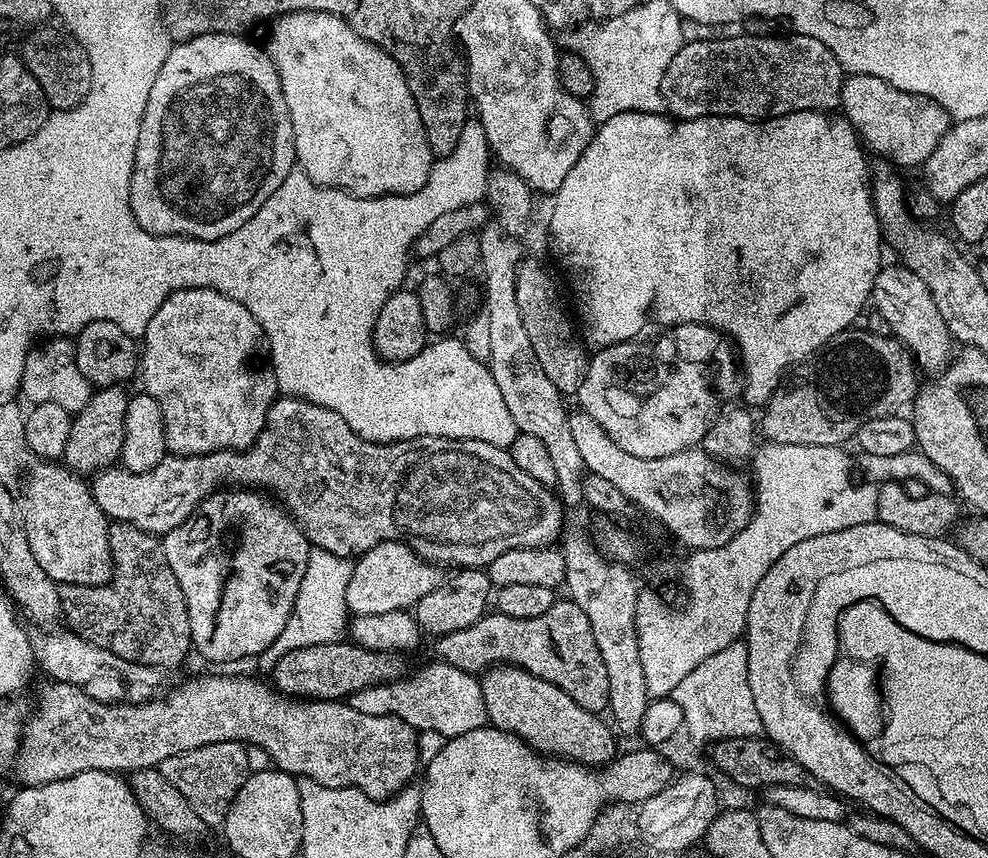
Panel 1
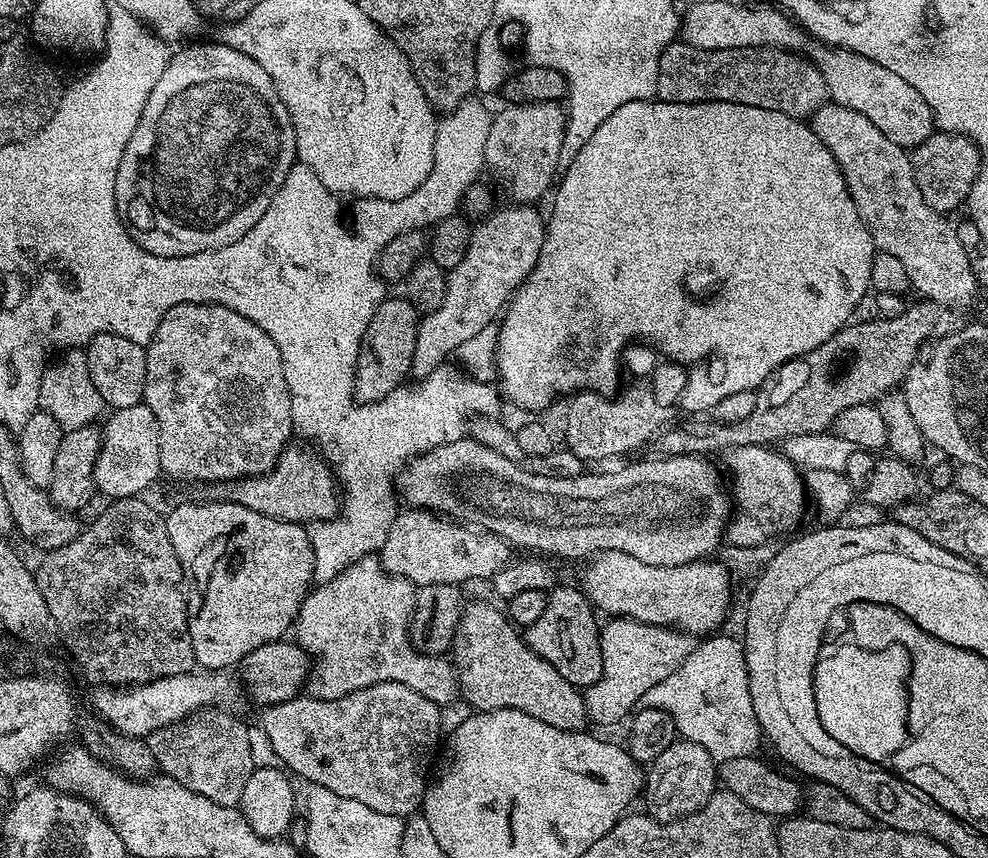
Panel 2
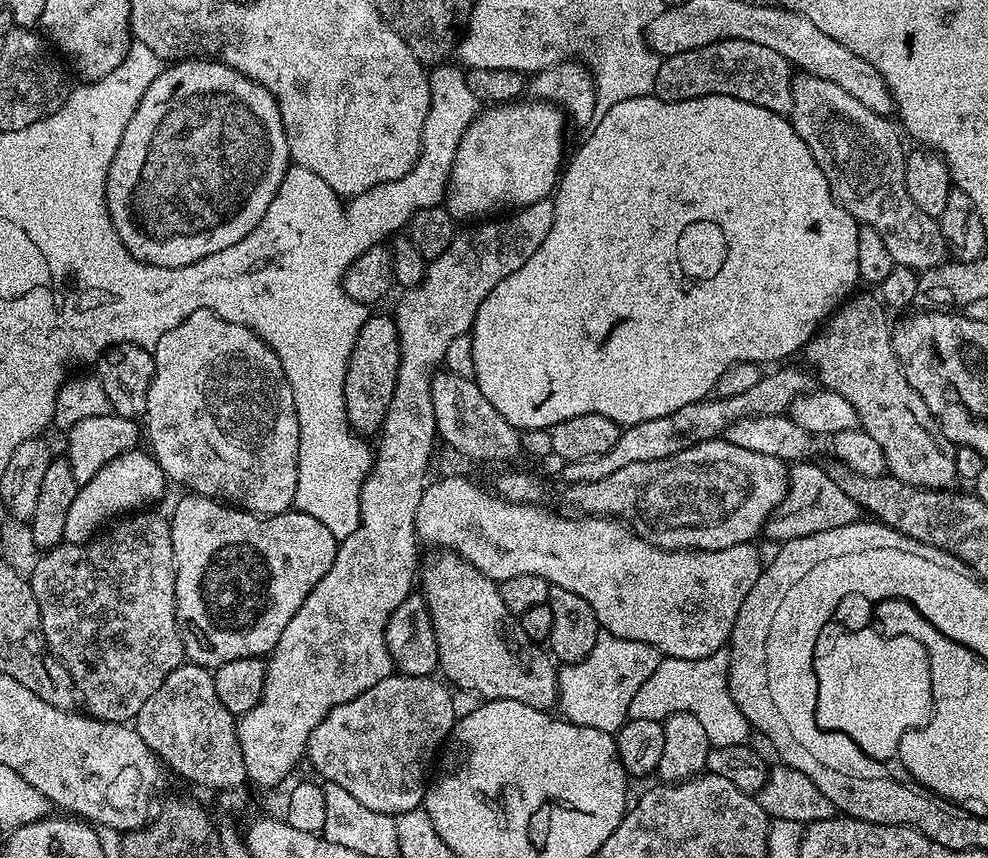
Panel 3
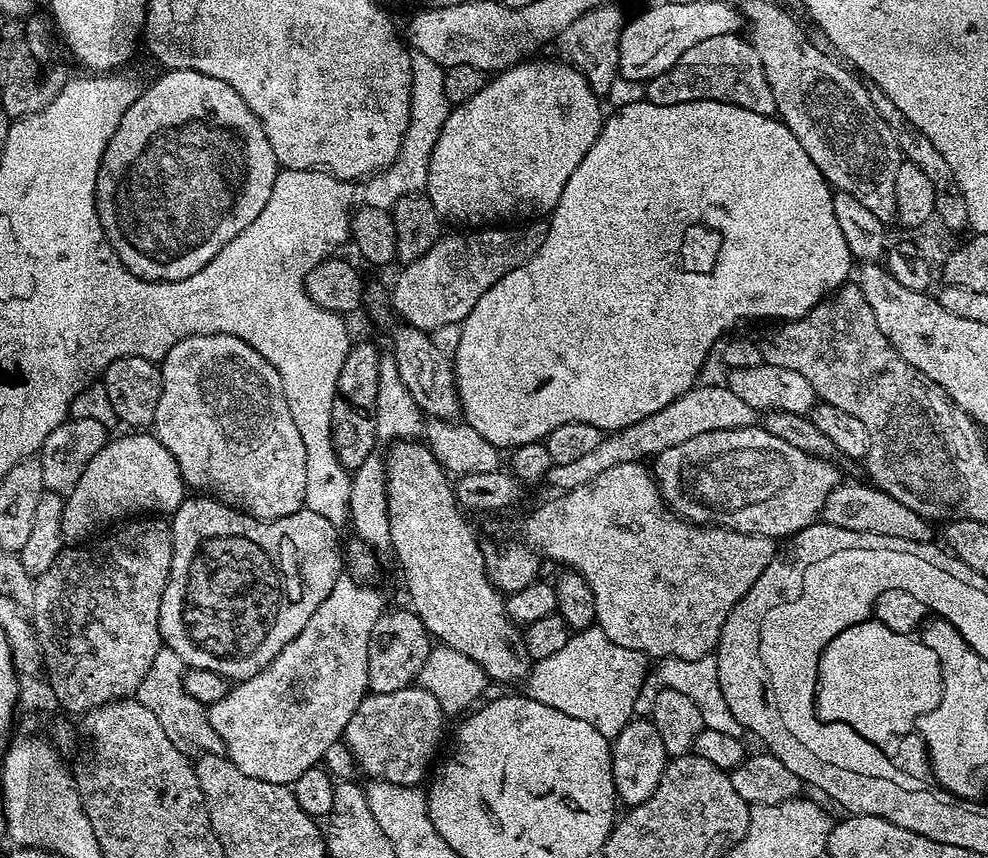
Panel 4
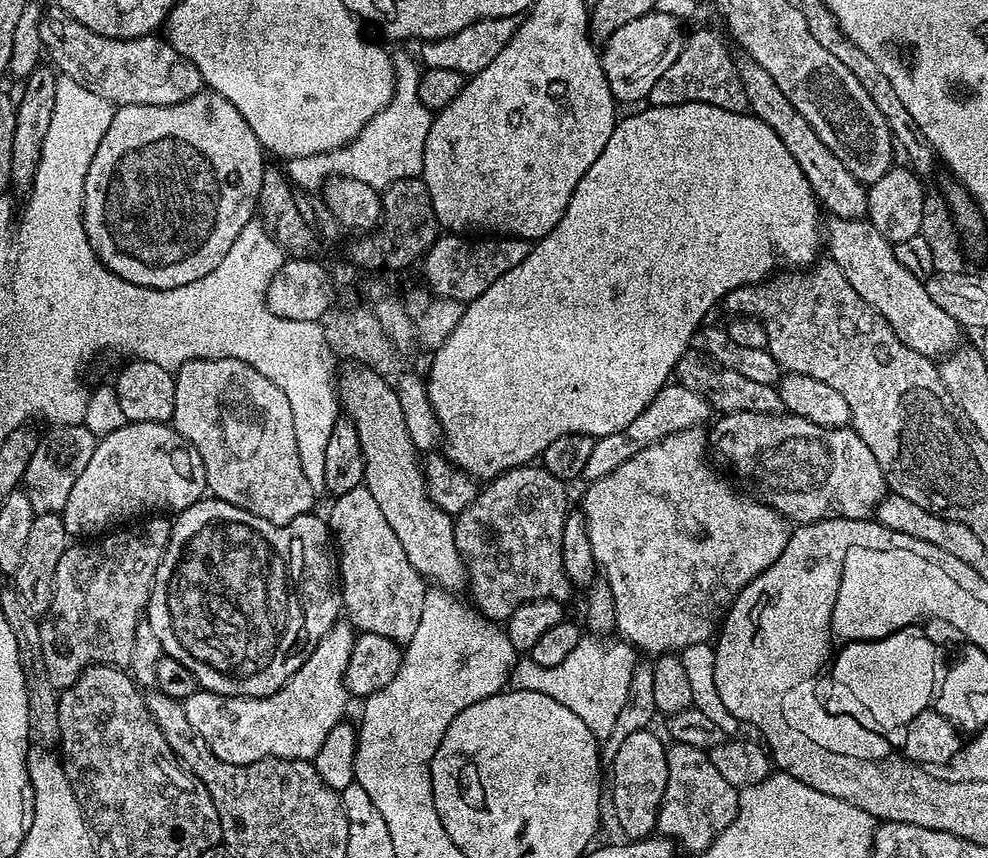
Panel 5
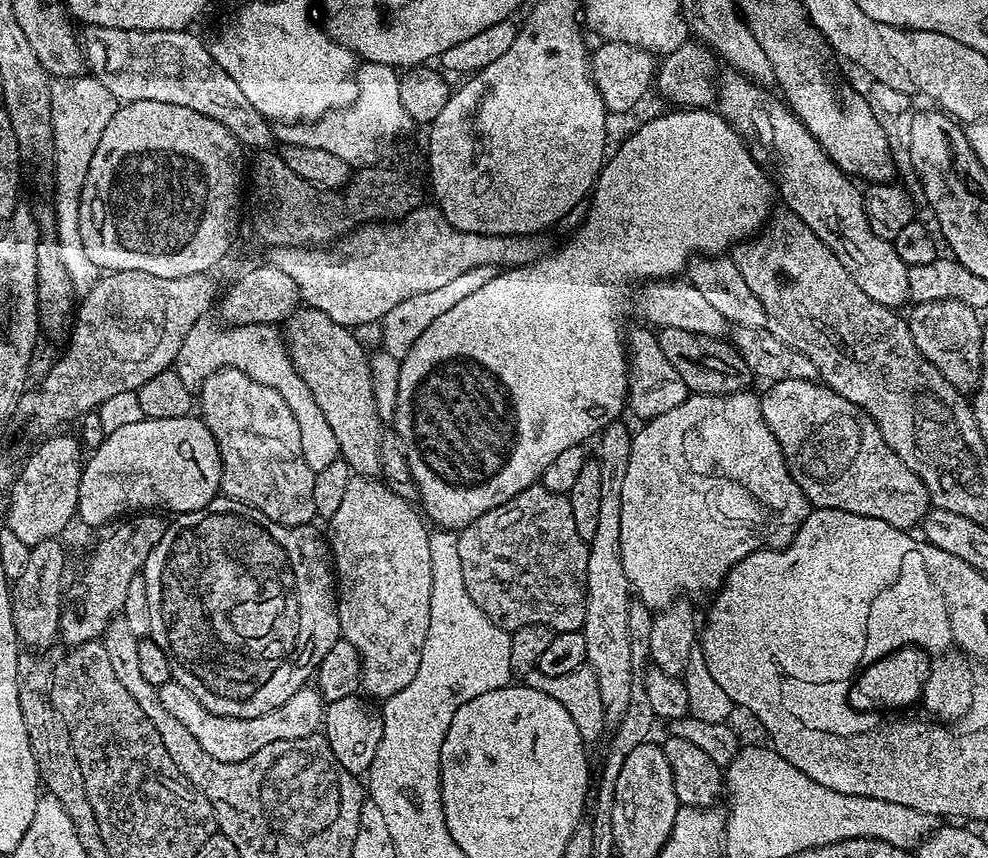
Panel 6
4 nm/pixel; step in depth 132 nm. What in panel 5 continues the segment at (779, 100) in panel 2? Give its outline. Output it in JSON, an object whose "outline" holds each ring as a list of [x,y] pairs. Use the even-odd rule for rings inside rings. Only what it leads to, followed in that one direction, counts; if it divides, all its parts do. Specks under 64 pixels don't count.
{"outline":[[[696,32],[693,36],[691,33],[685,39],[678,58],[670,62],[666,74],[654,82],[647,103],[652,106],[678,106],[686,102],[706,102],[710,106],[722,106],[722,110],[745,111],[748,99],[742,86],[738,60],[732,57],[729,41],[725,40],[712,32]]]}

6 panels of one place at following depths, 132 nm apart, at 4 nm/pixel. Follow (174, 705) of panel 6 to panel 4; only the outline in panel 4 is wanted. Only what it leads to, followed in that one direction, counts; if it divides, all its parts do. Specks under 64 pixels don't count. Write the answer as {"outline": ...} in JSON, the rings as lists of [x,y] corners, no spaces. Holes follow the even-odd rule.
{"outline":[[[348,574],[341,575],[340,580],[334,582],[334,590],[330,590],[330,594],[326,594],[326,602],[322,602],[322,606],[318,606],[318,610],[314,610],[310,622],[306,622],[306,626],[302,626],[302,634],[298,634],[298,638],[291,640],[261,672],[254,674],[248,680],[233,683],[226,698],[218,698],[218,702],[207,705],[210,726],[224,744],[224,752],[228,759],[234,766],[238,766],[238,770],[242,770],[242,774],[250,774],[250,778],[262,778],[262,782],[292,786],[298,778],[301,778],[302,774],[317,767],[323,761],[326,750],[330,750],[330,746],[334,746],[343,737],[350,718],[354,718],[358,706],[363,702],[364,697],[369,695],[368,643],[370,642],[370,630],[374,630],[374,622],[378,622],[386,605],[384,605],[384,596],[378,589],[367,588],[366,585],[360,583],[364,582]]]}

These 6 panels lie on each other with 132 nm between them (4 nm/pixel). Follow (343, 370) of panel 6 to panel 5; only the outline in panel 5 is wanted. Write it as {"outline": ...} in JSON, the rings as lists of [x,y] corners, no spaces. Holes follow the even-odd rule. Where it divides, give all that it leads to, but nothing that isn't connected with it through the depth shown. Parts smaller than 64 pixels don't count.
{"outline":[[[349,363],[349,368],[339,373],[338,399],[343,415],[354,422],[358,430],[358,442],[362,442],[362,454],[366,462],[363,487],[370,490],[374,502],[390,522],[390,530],[402,542],[402,550],[406,550],[406,558],[418,574],[424,577],[429,585],[451,588],[464,588],[466,575],[463,558],[460,557],[458,546],[455,545],[455,526],[453,517],[443,512],[431,501],[427,492],[427,482],[424,480],[421,453],[417,452],[414,442],[410,442],[410,430],[406,426],[406,414],[402,414],[402,402],[398,402],[395,388],[391,388],[374,370],[361,363]]]}

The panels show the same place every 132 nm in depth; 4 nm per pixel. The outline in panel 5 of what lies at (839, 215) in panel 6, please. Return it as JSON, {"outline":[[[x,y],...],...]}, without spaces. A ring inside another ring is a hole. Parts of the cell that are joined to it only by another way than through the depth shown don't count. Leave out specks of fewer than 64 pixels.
{"outline":[[[829,219],[826,224],[826,252],[842,270],[842,274],[846,274],[846,282],[858,290],[860,297],[892,327],[900,341],[910,346],[910,350],[929,358],[943,358],[961,343],[960,325],[954,322],[954,318],[950,318],[950,314],[946,314],[946,310],[934,306],[934,298],[930,298],[925,281],[914,278],[914,274],[910,274],[910,270],[898,262],[895,247],[882,234],[878,234],[871,220]]]}

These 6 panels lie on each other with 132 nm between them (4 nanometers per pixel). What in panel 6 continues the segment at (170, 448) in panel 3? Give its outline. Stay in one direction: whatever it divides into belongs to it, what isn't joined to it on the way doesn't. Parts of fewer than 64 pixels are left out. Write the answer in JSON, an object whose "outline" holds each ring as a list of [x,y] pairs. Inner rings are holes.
{"outline":[[[221,368],[199,385],[198,412],[220,444],[225,497],[257,508],[266,518],[287,528],[308,526],[317,519],[314,506],[316,473],[306,466],[298,421],[278,390],[254,382],[254,378],[237,368]]]}

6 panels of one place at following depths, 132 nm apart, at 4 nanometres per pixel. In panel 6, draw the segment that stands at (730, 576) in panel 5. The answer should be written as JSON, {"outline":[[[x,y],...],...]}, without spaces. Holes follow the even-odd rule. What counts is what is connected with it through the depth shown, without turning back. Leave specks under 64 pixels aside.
{"outline":[[[752,390],[725,392],[722,396],[690,394],[681,404],[674,406],[674,410],[666,410],[666,414],[658,414],[654,419],[641,423],[640,429],[635,429],[630,458],[626,462],[626,470],[620,483],[620,545],[624,573],[631,591],[640,595],[637,597],[644,607],[653,610],[667,608],[673,597],[679,593],[676,592],[679,588],[689,588],[692,592],[715,593],[728,576],[729,570],[739,560],[762,548],[787,545],[800,533],[800,528],[809,514],[810,505],[800,488],[799,479],[794,475],[789,461],[780,449],[780,443],[774,438],[770,426],[764,420],[760,401],[761,397],[755,396]]]}

